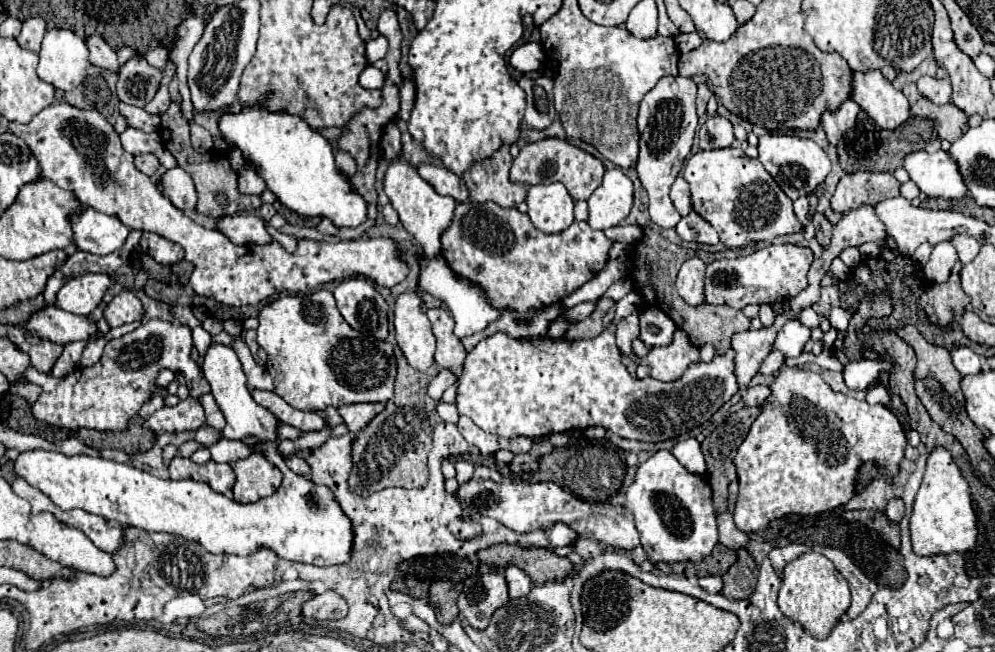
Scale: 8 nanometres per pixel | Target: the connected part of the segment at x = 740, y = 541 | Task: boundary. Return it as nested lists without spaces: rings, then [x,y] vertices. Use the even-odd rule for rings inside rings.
[[[734,481],[730,485],[730,497],[728,497],[728,509],[726,513],[718,515],[718,531],[720,531],[720,543],[730,547],[730,549],[740,549],[740,547],[748,547],[750,543],[750,537],[746,533],[742,533],[736,525],[734,525],[734,519],[732,519],[732,513],[734,513],[734,503],[736,503],[736,497],[738,497],[738,483]]]

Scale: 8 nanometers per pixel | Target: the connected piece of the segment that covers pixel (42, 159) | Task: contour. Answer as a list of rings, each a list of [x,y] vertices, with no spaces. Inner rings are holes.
[[[56,103],[42,109],[30,123],[10,123],[10,133],[24,139],[38,157],[42,175],[60,189],[72,191],[84,205],[102,213],[114,213],[128,229],[158,233],[184,249],[184,259],[194,265],[190,287],[204,297],[224,305],[258,305],[274,293],[308,291],[330,281],[344,281],[352,275],[364,275],[382,287],[400,283],[408,267],[398,259],[398,249],[390,239],[358,239],[358,241],[314,241],[298,239],[296,251],[288,253],[278,241],[266,245],[234,245],[220,231],[206,229],[176,209],[164,197],[148,175],[134,167],[134,157],[120,145],[114,127],[96,111],[82,111],[68,103]]]

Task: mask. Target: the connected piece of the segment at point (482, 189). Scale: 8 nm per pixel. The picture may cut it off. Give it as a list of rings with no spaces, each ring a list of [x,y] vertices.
[[[502,145],[492,157],[472,163],[472,167],[462,175],[470,191],[470,201],[476,203],[498,203],[500,207],[516,207],[526,199],[528,187],[522,183],[512,183],[508,171],[512,157],[508,145]]]

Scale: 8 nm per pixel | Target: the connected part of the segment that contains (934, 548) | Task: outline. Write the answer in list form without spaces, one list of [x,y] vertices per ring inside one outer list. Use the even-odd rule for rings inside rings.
[[[938,447],[930,453],[924,481],[914,501],[910,517],[910,535],[914,553],[920,557],[930,555],[948,555],[948,553],[966,553],[972,551],[978,539],[976,513],[972,509],[970,487],[962,471],[952,461],[950,453],[944,447]]]

